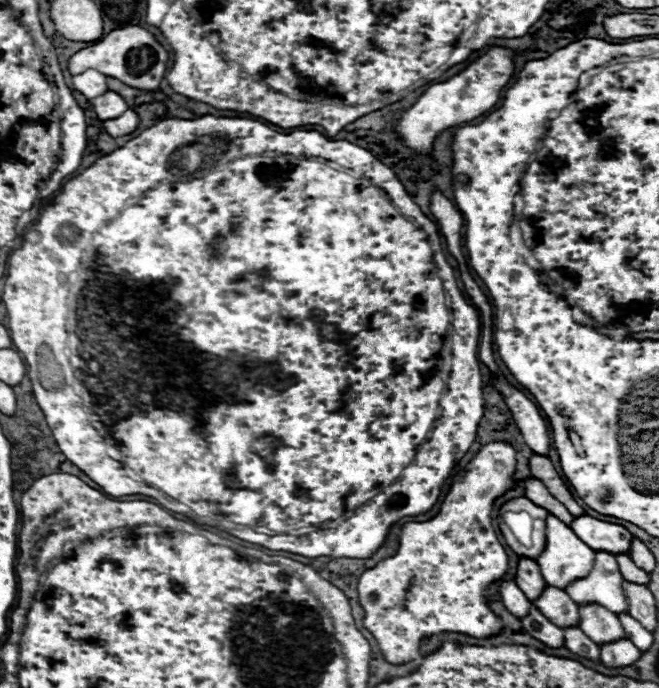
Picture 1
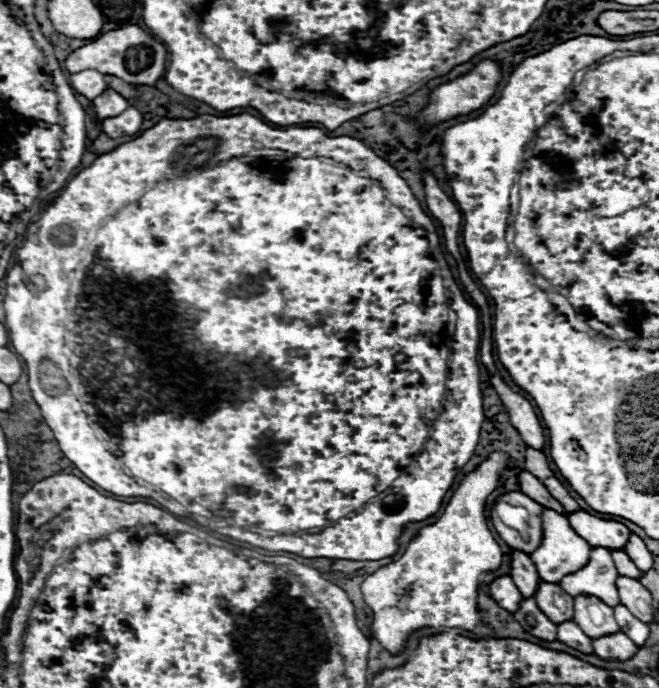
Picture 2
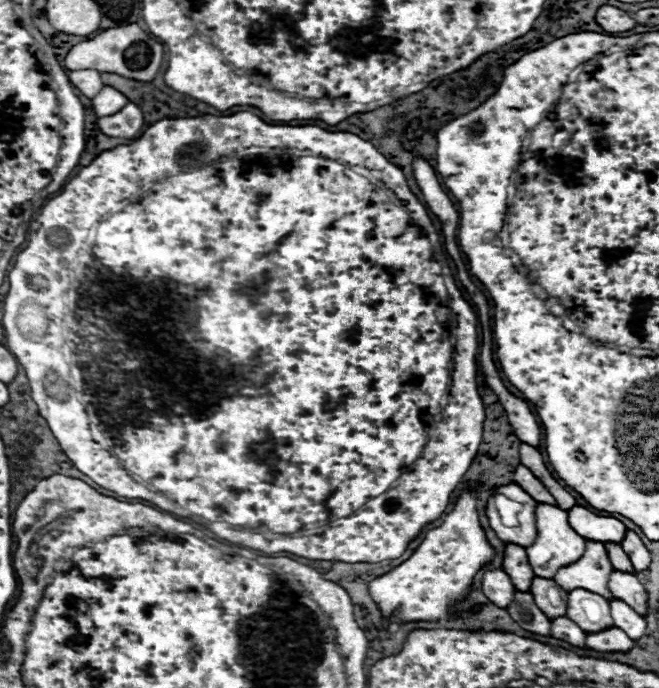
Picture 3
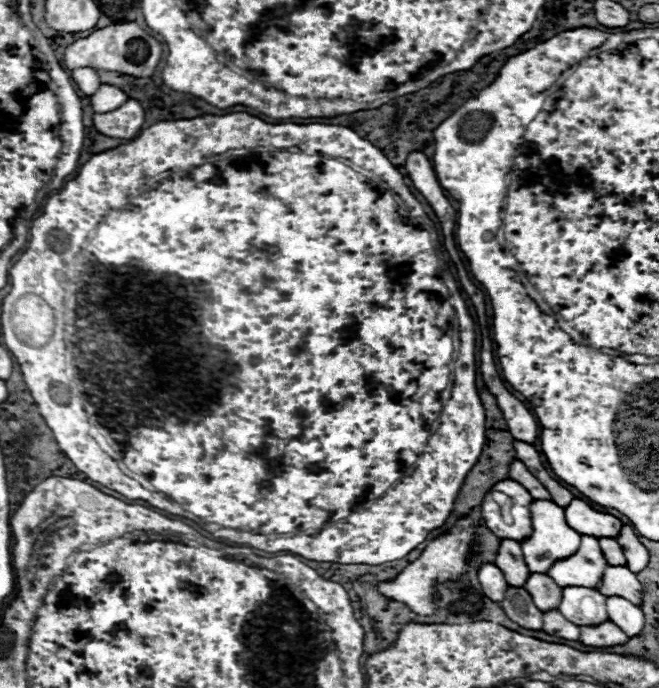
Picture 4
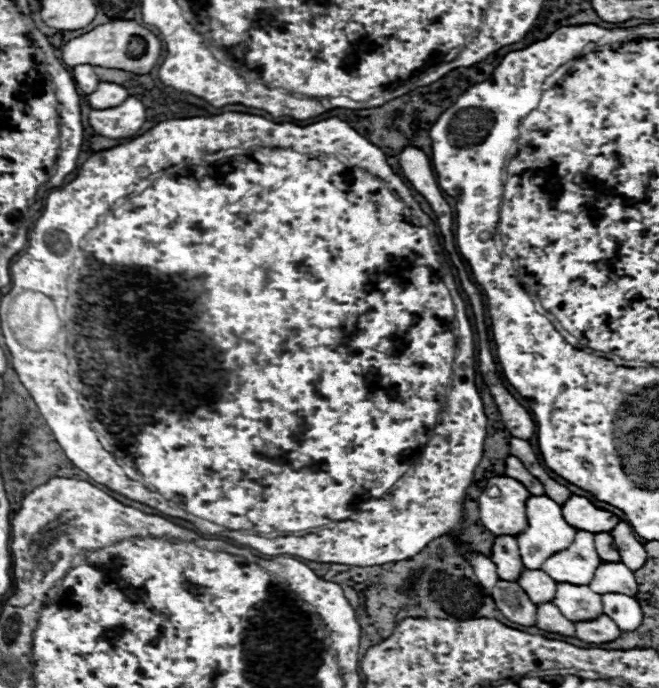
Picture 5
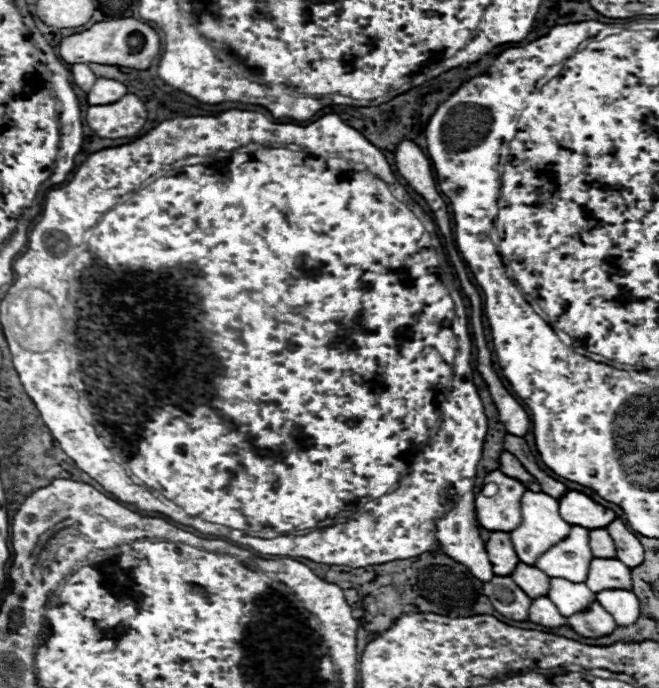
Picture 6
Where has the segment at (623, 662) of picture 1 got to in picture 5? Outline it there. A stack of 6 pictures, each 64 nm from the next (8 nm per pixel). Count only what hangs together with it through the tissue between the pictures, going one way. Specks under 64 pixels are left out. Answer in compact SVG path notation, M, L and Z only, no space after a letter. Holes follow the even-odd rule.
M602 614L598 620L592 620L592 622L576 622L574 626L576 626L576 636L590 644L612 642L612 640L620 638L620 634L622 634L622 630L606 614Z

